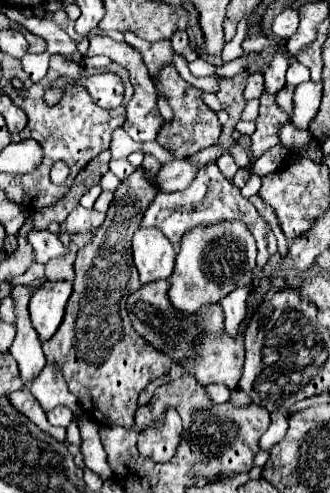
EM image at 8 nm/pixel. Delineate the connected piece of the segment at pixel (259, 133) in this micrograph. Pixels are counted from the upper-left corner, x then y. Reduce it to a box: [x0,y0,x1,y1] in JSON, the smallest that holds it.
[250,94,288,160]

